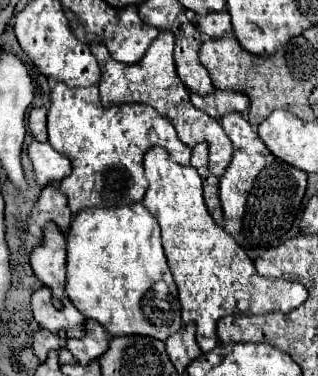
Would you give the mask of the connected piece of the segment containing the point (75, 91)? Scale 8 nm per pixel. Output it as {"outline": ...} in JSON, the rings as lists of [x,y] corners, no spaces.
{"outline":[[[56,82],[50,94],[48,142],[72,162],[72,174],[60,182],[60,190],[68,196],[74,214],[92,206],[140,202],[146,192],[142,158],[150,146],[166,148],[172,160],[180,164],[188,164],[192,156],[192,148],[178,140],[174,126],[152,106],[122,104],[104,108],[98,86],[70,88],[64,82]]]}

